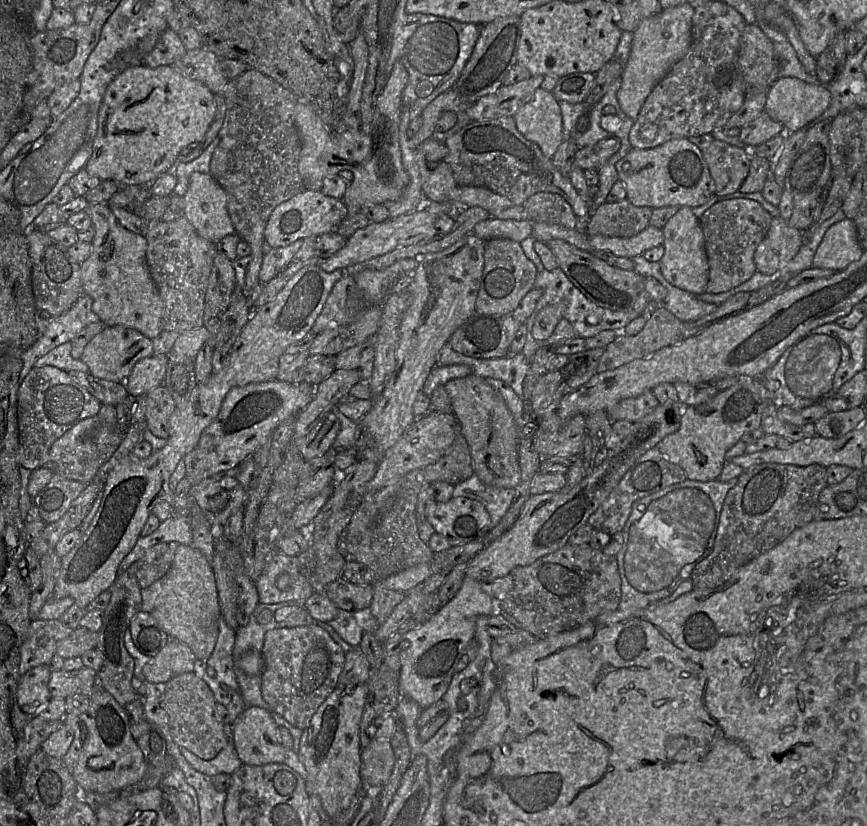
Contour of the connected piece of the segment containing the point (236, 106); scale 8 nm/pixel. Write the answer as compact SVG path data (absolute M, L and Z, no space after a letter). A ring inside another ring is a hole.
M247 69L235 79L227 81L222 95L226 112L219 131L219 144L215 148L209 174L221 185L227 197L227 210L235 232L251 248L244 290L250 291L259 281L259 271L264 253L267 251L264 230L272 211L282 202L305 190L298 163L301 141L294 124L294 108L297 98L287 89L255 69Z

